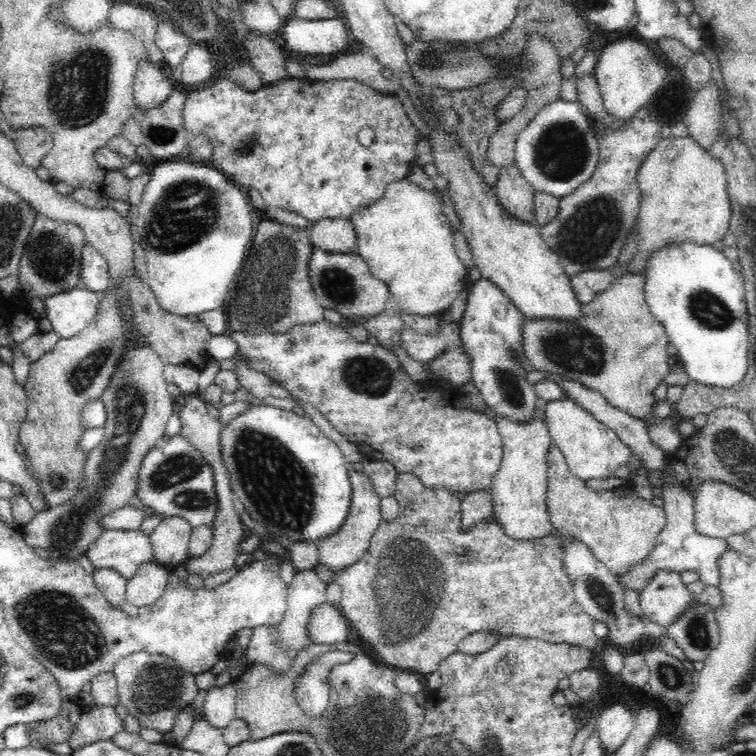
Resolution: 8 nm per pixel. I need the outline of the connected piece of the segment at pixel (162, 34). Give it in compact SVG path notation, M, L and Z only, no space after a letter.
M162 20L162 24L158 24L158 28L156 28L156 44L164 52L162 66L166 70L178 68L182 64L182 60L186 58L188 50L192 48L188 36L182 34L170 20Z

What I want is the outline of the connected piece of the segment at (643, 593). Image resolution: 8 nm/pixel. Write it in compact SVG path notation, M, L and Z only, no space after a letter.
M658 570L646 588L638 592L638 598L642 614L662 628L670 626L676 616L680 616L682 610L696 600L674 570Z

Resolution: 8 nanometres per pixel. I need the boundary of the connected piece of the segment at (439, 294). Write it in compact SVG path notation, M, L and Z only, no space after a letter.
M400 180L392 182L386 196L372 206L358 210L350 218L356 230L356 252L364 258L370 274L386 282L392 296L402 304L402 312L416 316L442 316L460 296L468 280L468 270L456 256L454 226L444 214L440 198L422 186Z

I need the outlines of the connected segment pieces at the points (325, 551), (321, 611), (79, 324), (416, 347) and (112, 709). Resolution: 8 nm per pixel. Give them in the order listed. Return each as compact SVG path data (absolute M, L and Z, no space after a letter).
M350 468L350 482L352 482L352 506L350 506L350 514L348 514L346 522L334 536L318 542L318 550L320 550L318 564L328 566L328 570L332 570L332 572L340 572L340 570L356 564L360 558L364 558L366 550L370 548L370 540L372 540L374 532L384 522L382 520L382 498L376 494L372 478L368 478L368 474L364 474L364 470L360 472L360 470Z
M328 604L318 608L310 622L312 630L312 642L320 644L350 644L354 642L352 630L348 622L344 620L342 612L336 612Z
M84 288L60 292L44 300L44 310L46 310L44 318L50 320L60 340L72 338L94 322L102 300L104 294L90 292Z
M452 322L452 324L444 324L436 336L428 336L428 334L420 334L412 328L404 328L402 330L402 340L400 346L402 350L416 362L420 364L430 364L436 356L444 354L444 346L448 342L460 342L460 322Z
M92 706L76 722L68 744L78 752L94 742L112 740L118 732L124 732L124 720L120 720L116 706Z

